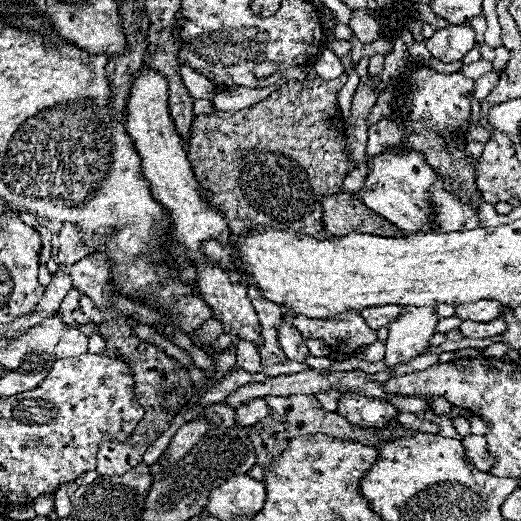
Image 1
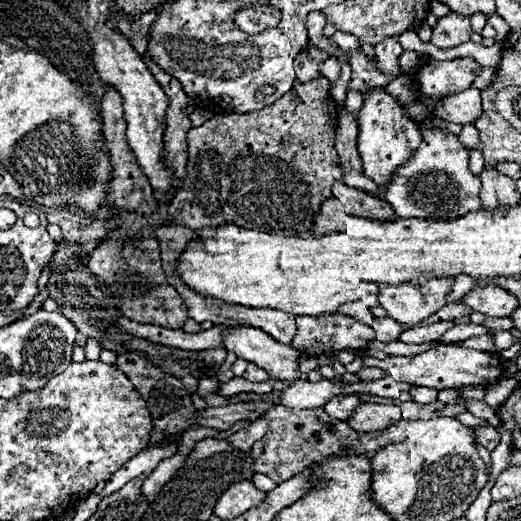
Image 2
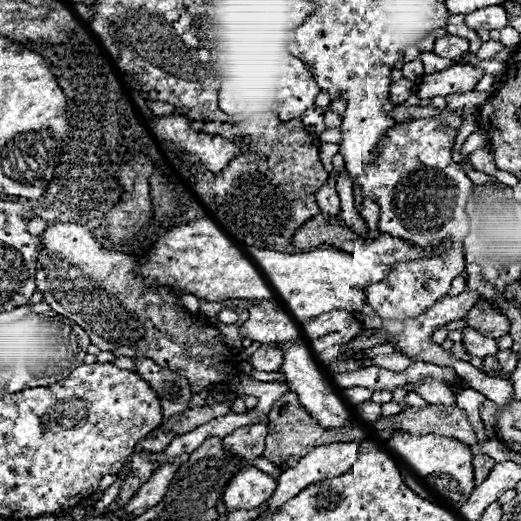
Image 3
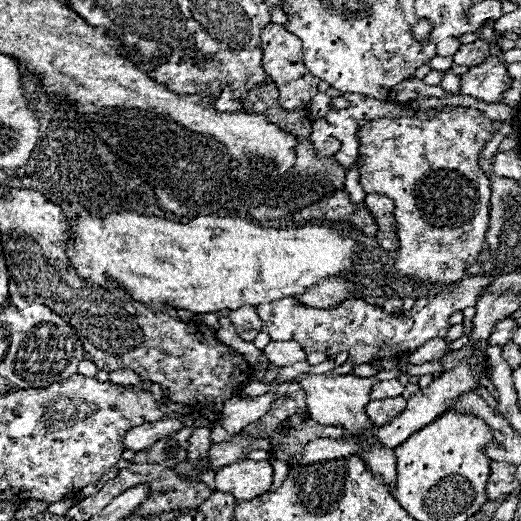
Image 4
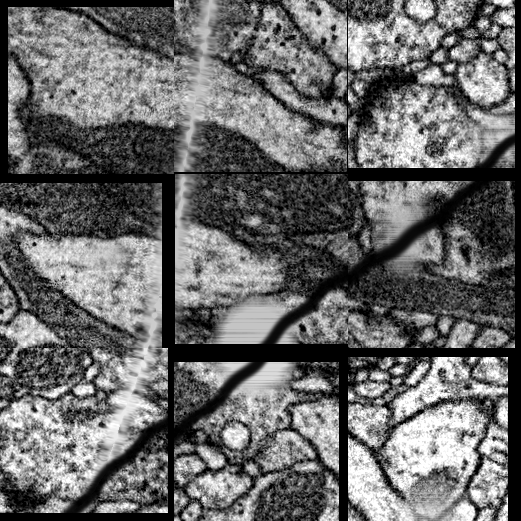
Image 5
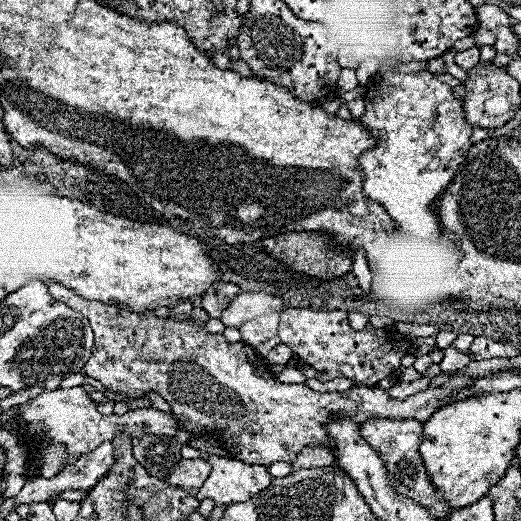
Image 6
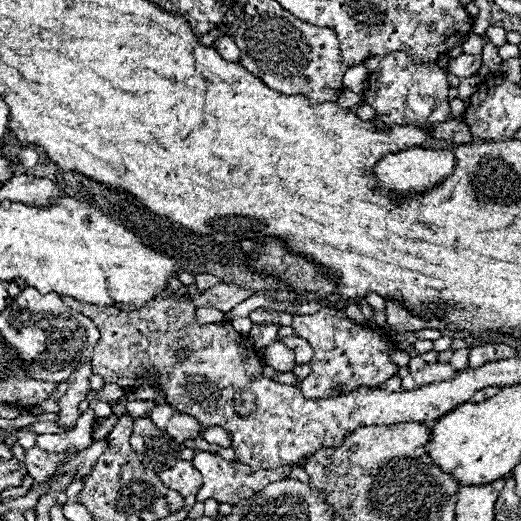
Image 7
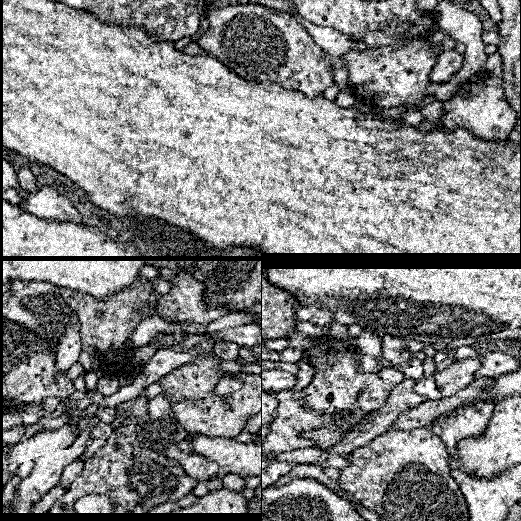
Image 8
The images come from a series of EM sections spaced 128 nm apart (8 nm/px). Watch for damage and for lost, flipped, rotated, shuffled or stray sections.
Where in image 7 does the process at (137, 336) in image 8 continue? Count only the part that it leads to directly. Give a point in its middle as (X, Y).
(204, 315)

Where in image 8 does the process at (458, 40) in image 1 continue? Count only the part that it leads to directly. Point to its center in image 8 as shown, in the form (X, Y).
(449, 62)

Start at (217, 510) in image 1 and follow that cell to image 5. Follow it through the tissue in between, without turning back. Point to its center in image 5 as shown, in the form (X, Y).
(212, 489)

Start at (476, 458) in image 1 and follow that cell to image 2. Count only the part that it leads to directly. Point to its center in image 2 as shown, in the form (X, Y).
(487, 436)

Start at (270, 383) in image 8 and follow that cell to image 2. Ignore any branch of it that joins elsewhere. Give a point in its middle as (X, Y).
(253, 375)

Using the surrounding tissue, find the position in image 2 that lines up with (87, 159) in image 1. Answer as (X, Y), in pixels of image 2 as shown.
(98, 169)

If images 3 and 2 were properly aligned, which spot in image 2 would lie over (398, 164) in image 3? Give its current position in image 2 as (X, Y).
(406, 155)

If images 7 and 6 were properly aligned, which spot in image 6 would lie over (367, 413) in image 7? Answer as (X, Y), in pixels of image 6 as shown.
(371, 413)

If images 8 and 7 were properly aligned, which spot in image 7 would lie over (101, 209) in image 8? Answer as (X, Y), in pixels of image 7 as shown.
(103, 207)

